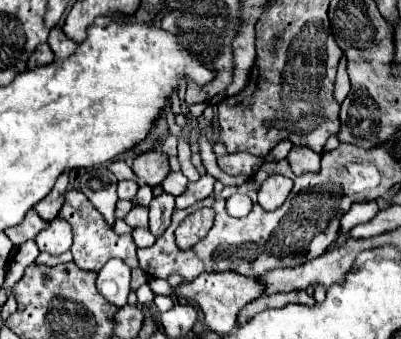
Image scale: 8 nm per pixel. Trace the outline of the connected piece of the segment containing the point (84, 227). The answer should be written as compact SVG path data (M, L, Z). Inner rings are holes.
M68 190L66 192L66 204L62 206L60 218L64 218L70 226L72 226L72 234L74 234L74 246L72 246L72 256L74 256L74 264L82 270L92 270L92 272L100 272L102 266L110 260L110 258L122 258L126 260L126 264L130 264L130 268L138 266L138 258L136 258L136 244L132 240L132 236L124 234L116 234L114 228L104 220L104 216L90 204L90 200L78 192L78 190Z

